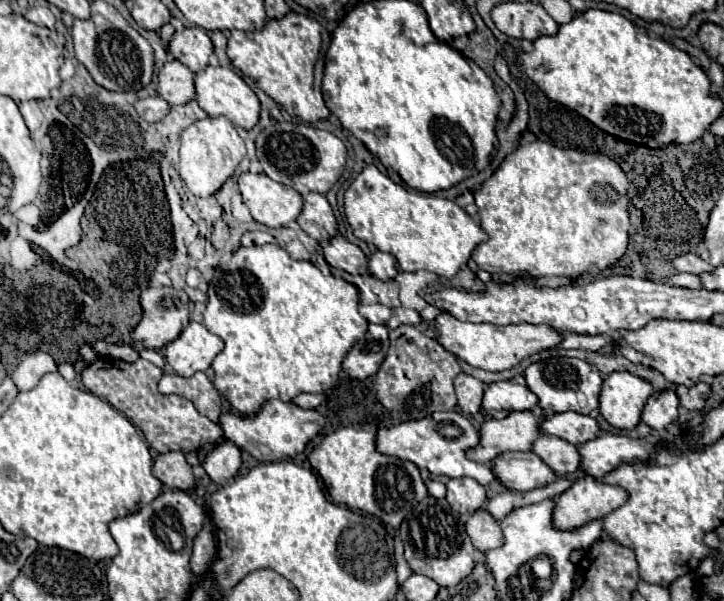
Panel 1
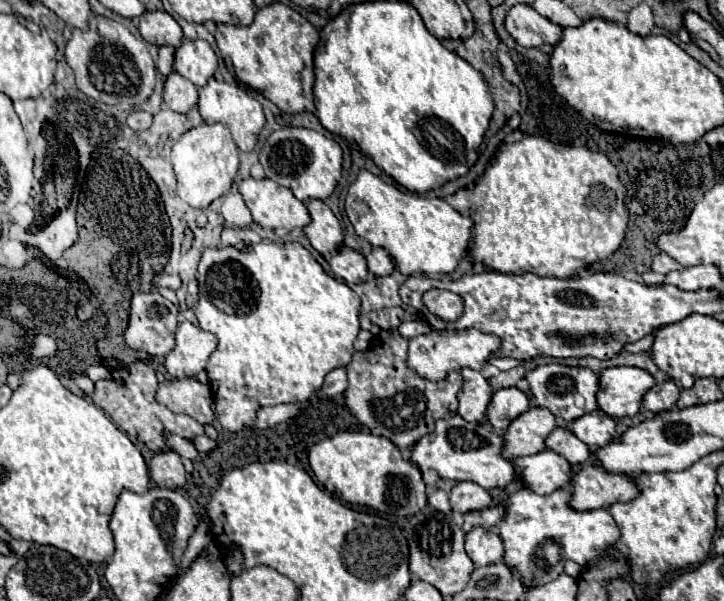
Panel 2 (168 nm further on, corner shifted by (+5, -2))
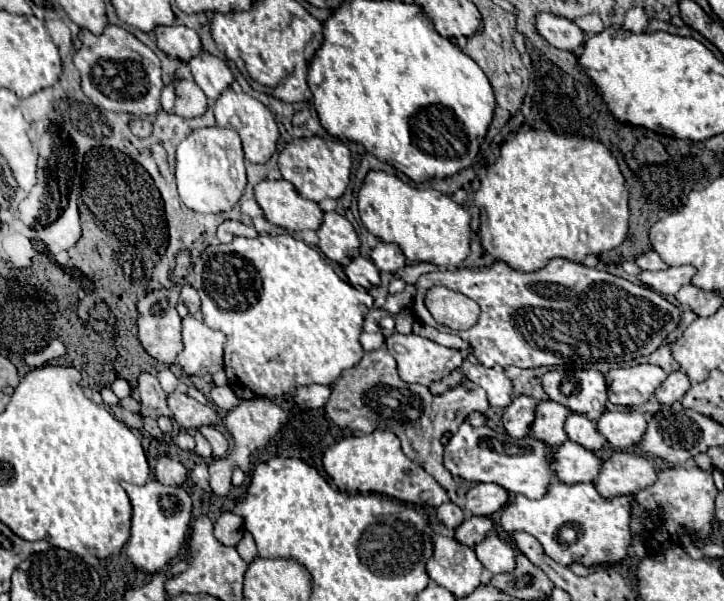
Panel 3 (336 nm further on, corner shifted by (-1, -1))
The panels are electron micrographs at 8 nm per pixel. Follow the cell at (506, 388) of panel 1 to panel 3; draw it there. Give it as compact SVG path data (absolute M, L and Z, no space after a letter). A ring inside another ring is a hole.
M519 395L513 399L513 403L503 413L503 425L507 435L515 439L523 439L531 433L531 425L535 419L535 399Z

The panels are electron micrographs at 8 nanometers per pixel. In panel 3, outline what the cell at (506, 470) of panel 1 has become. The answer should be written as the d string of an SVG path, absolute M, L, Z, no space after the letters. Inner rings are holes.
M567 441L555 451L555 475L563 483L593 483L601 469L601 459L579 443Z

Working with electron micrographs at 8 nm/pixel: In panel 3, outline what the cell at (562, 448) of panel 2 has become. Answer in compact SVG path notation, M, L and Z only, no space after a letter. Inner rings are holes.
M571 413L567 417L565 431L567 431L571 441L575 441L575 443L579 443L579 445L583 445L583 447L587 447L591 451L599 451L607 443L607 439L599 433L595 421L587 419L581 413Z

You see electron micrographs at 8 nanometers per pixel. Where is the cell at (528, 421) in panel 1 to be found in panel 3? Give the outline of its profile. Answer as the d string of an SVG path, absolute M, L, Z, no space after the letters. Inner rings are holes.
M551 399L541 401L537 405L537 417L533 421L531 435L535 435L535 439L543 439L545 443L551 443L551 447L559 447L569 439L563 429L569 413L571 411L561 403L555 403Z

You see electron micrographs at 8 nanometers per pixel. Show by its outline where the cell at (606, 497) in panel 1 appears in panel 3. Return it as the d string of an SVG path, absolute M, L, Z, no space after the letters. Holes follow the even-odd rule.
M613 453L603 461L597 491L603 497L635 495L655 483L657 467L651 457L635 453Z

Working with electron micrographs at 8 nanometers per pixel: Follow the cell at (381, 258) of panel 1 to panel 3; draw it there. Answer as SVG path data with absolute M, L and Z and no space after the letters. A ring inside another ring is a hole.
M379 241L371 251L371 261L377 265L379 271L389 273L397 273L407 265L407 257L403 255L401 247L397 243L383 243L383 241Z

